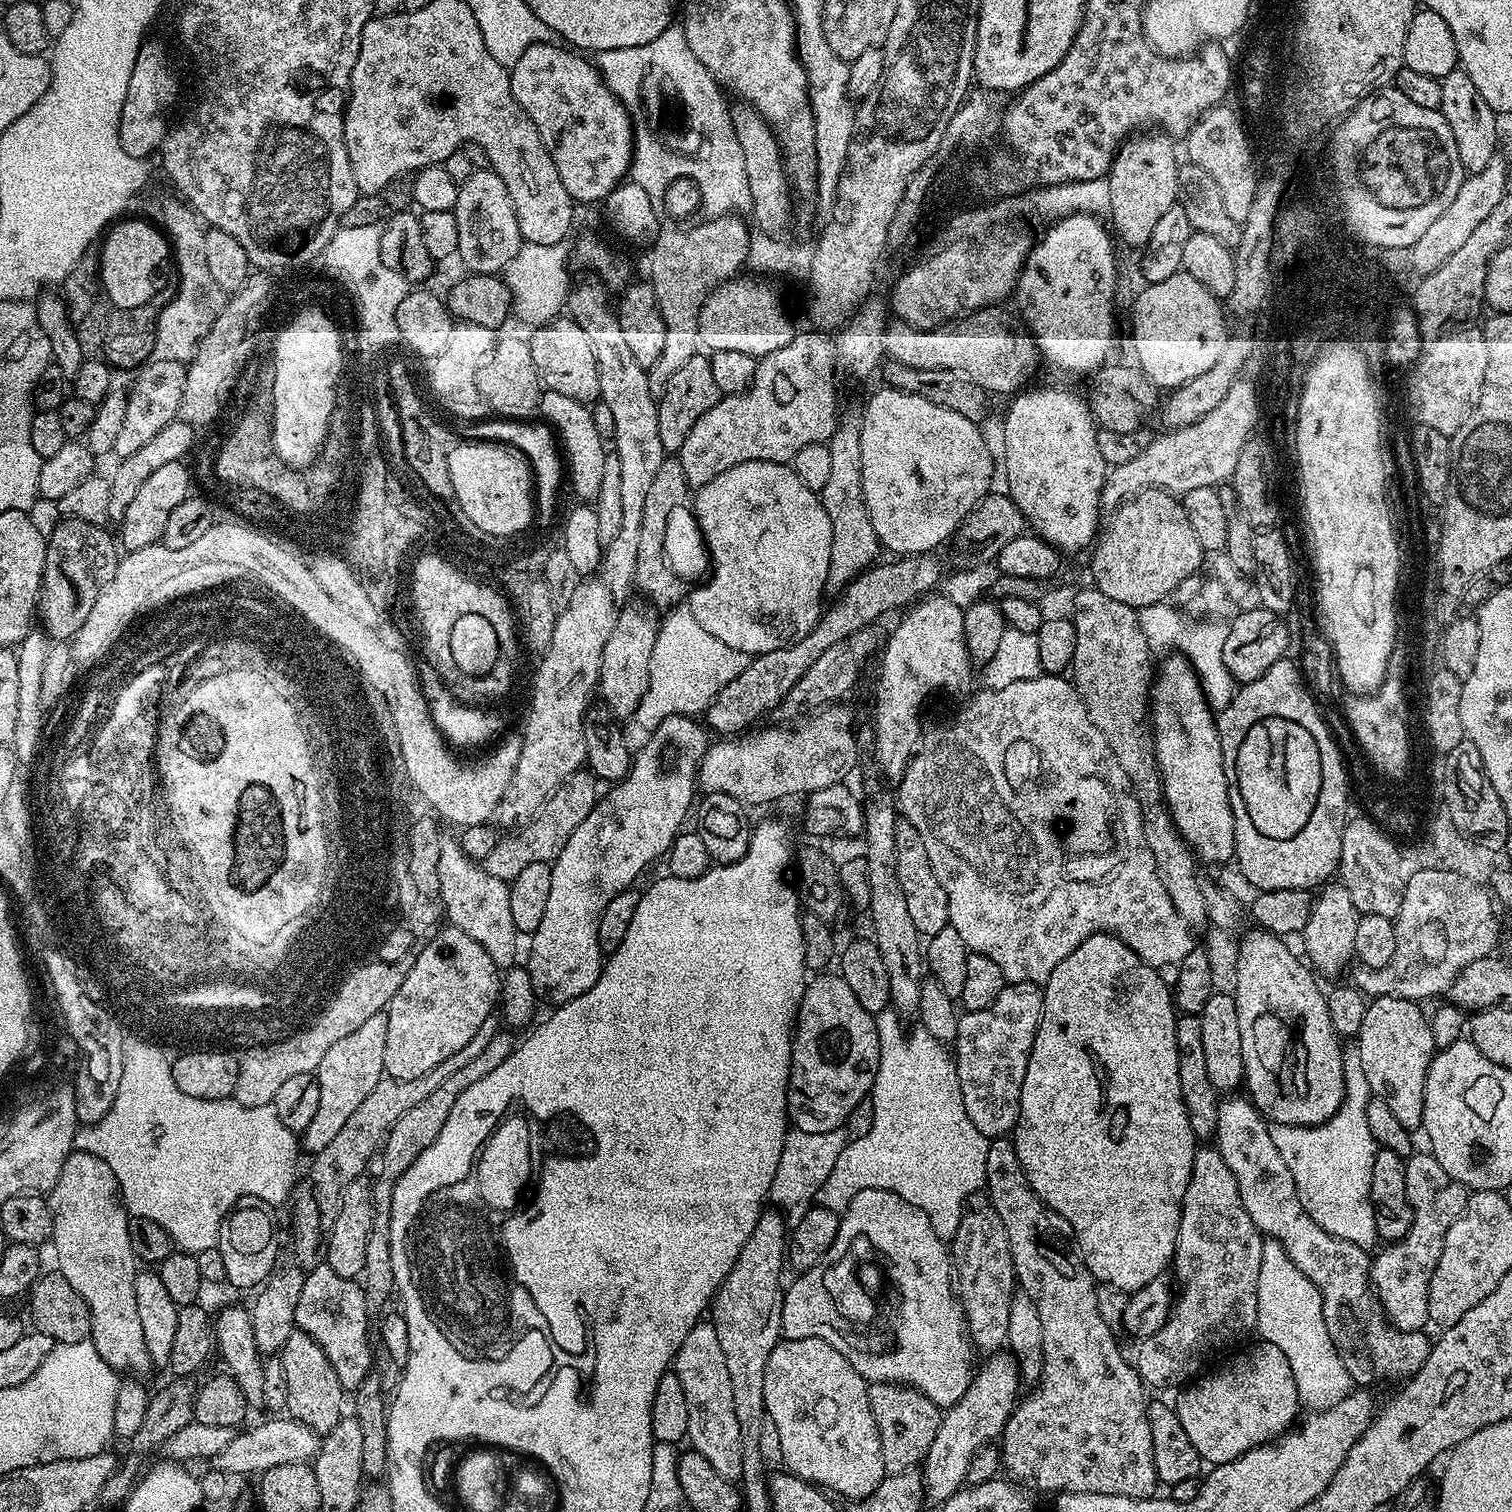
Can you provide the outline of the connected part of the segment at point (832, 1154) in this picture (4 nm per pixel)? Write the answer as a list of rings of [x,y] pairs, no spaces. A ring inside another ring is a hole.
[[[838,1127],[834,1130],[826,1130],[826,1134],[806,1134],[806,1130],[792,1128],[786,1134],[784,1145],[782,1146],[782,1158],[778,1158],[778,1170],[774,1174],[770,1200],[771,1203],[777,1204],[773,1205],[779,1209],[789,1225],[802,1222],[802,1218],[809,1208],[813,1207],[818,1190],[822,1190],[822,1182],[826,1182],[826,1177],[830,1174],[830,1170],[834,1170],[834,1162],[838,1162],[838,1154],[842,1154],[842,1150],[849,1142],[849,1133],[846,1134],[844,1131],[843,1127]]]

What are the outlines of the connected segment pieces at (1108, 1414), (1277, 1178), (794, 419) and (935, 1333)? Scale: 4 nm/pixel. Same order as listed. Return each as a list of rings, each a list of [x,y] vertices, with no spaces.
[[[996,1138],[989,1143],[988,1153],[986,1154],[986,1178],[984,1179],[984,1188],[989,1200],[992,1201],[994,1210],[998,1218],[1002,1218],[1002,1226],[1006,1226],[1006,1238],[1010,1242],[1010,1254],[1012,1255],[1012,1265],[1016,1271],[1016,1279],[1019,1287],[1034,1302],[1034,1310],[1038,1310],[1038,1322],[1042,1324],[1042,1374],[1036,1388],[1028,1397],[1021,1399],[1016,1407],[1012,1409],[1010,1418],[1006,1422],[1002,1435],[998,1440],[1000,1450],[1000,1459],[1002,1461],[1003,1471],[1013,1481],[1021,1485],[1029,1486],[1033,1484],[1036,1488],[1041,1488],[1044,1492],[1093,1492],[1094,1494],[1118,1494],[1119,1496],[1150,1496],[1157,1491],[1158,1481],[1156,1471],[1154,1470],[1154,1454],[1152,1453],[1152,1443],[1150,1442],[1150,1422],[1148,1421],[1148,1401],[1149,1397],[1144,1396],[1146,1385],[1140,1379],[1139,1372],[1130,1363],[1126,1357],[1120,1353],[1120,1344],[1116,1341],[1113,1325],[1102,1322],[1102,1314],[1098,1314],[1098,1300],[1096,1298],[1097,1281],[1093,1280],[1088,1272],[1084,1261],[1071,1247],[1064,1245],[1064,1240],[1056,1236],[1056,1228],[1052,1225],[1054,1221],[1053,1213],[1034,1194],[1026,1174],[1022,1170],[1022,1162],[1018,1162],[1016,1147],[1012,1145],[1011,1139]]]
[[[1228,1094],[1218,1106],[1218,1126],[1214,1147],[1222,1154],[1226,1166],[1238,1182],[1238,1194],[1250,1222],[1261,1236],[1277,1240],[1286,1250],[1290,1262],[1314,1282],[1322,1294],[1322,1318],[1334,1342],[1342,1366],[1350,1374],[1353,1385],[1372,1386],[1376,1376],[1380,1380],[1403,1381],[1422,1366],[1428,1357],[1430,1340],[1420,1330],[1393,1328],[1384,1315],[1384,1307],[1376,1297],[1370,1275],[1370,1256],[1354,1242],[1332,1236],[1318,1226],[1302,1206],[1294,1186],[1290,1166],[1282,1162],[1274,1138],[1270,1138],[1270,1124],[1261,1116],[1251,1099],[1240,1094]]]
[[[872,294],[861,302],[851,323],[841,327],[835,334],[829,335],[824,330],[797,331],[792,341],[782,346],[782,350],[774,350],[759,357],[752,385],[745,392],[733,396],[721,395],[720,401],[710,406],[710,410],[706,410],[706,414],[702,414],[698,422],[694,422],[690,434],[686,434],[686,442],[682,442],[678,459],[682,474],[686,474],[689,489],[706,486],[710,478],[718,478],[718,474],[742,462],[761,460],[788,464],[798,454],[798,450],[802,450],[802,446],[823,444],[831,440],[842,412],[840,396],[836,393],[836,387],[840,384],[840,372],[849,372],[854,379],[864,380],[876,367],[877,371],[885,359],[883,356],[886,356],[886,333],[889,328],[889,301]]]
[[[862,1190],[862,1194],[854,1194],[840,1216],[838,1234],[826,1250],[826,1254],[808,1272],[799,1273],[797,1280],[792,1285],[787,1285],[780,1302],[780,1331],[783,1339],[797,1340],[798,1338],[822,1338],[822,1342],[830,1342],[838,1354],[845,1356],[858,1370],[858,1374],[869,1382],[880,1384],[906,1384],[910,1388],[916,1388],[930,1402],[934,1402],[942,1410],[947,1410],[956,1404],[966,1394],[966,1390],[972,1382],[974,1375],[974,1363],[972,1364],[972,1352],[974,1345],[968,1339],[968,1329],[964,1322],[964,1307],[960,1305],[957,1289],[954,1287],[954,1273],[952,1271],[952,1258],[949,1245],[930,1226],[930,1220],[918,1206],[910,1206],[906,1198],[894,1194],[890,1190]]]

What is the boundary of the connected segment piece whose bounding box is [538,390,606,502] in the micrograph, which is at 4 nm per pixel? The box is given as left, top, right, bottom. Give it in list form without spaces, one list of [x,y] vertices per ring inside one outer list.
[[[547,390],[541,391],[539,415],[544,415],[549,420],[547,423],[564,439],[562,452],[568,455],[566,460],[566,476],[577,491],[576,500],[580,502],[595,501],[598,489],[602,486],[602,470],[604,469],[604,457],[606,455],[606,440],[600,436],[597,427],[594,426],[592,409],[587,404],[578,402],[574,398],[566,398],[566,394],[558,394]]]

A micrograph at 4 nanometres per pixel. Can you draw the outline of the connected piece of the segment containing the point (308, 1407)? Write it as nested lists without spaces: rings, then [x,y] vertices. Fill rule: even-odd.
[[[297,1330],[290,1334],[290,1338],[286,1338],[278,1355],[286,1374],[287,1415],[310,1426],[317,1434],[327,1434],[334,1430],[334,1426],[338,1426],[340,1417],[346,1412],[346,1390],[342,1382],[338,1382],[338,1374],[334,1374],[334,1366],[330,1366],[330,1358],[326,1358],[322,1346],[318,1346],[318,1342],[310,1338],[310,1334]]]

